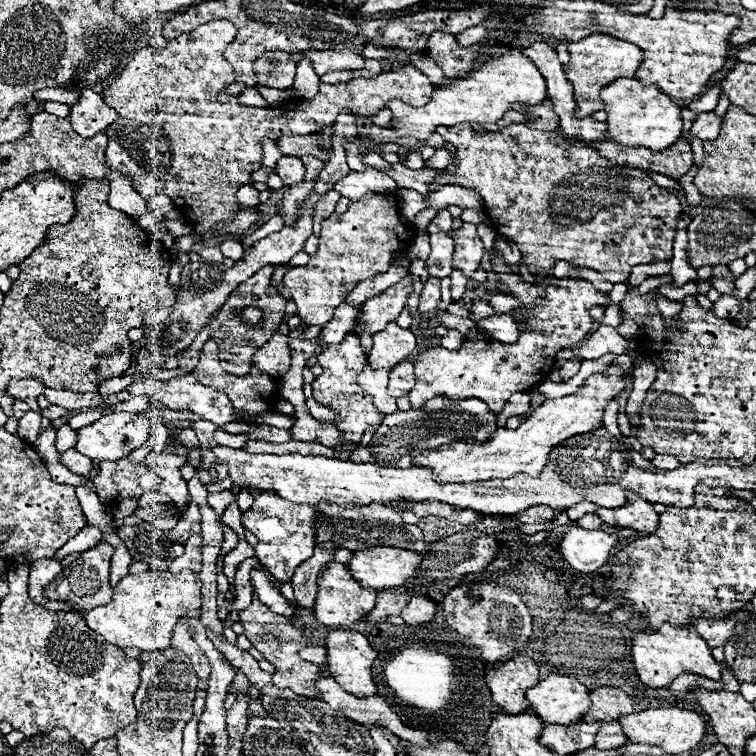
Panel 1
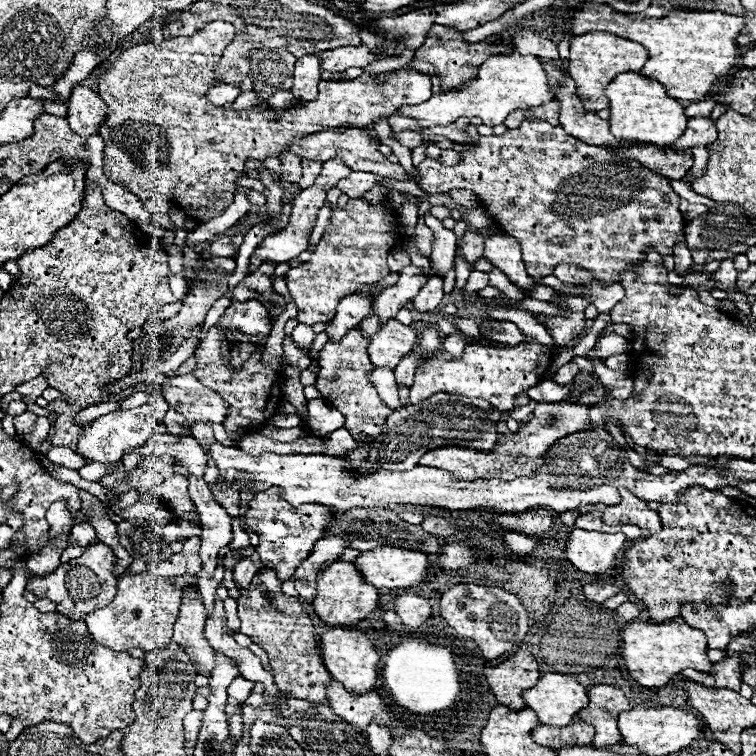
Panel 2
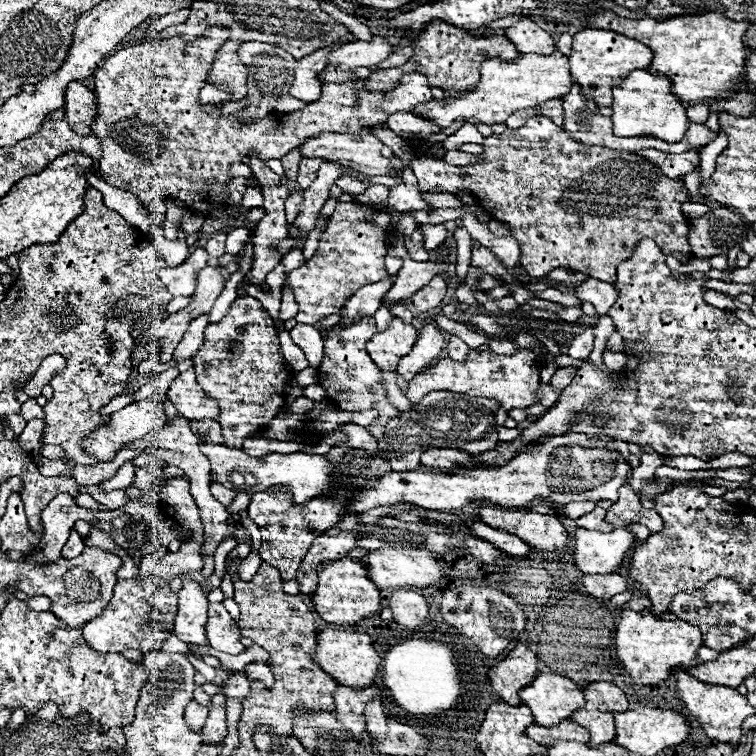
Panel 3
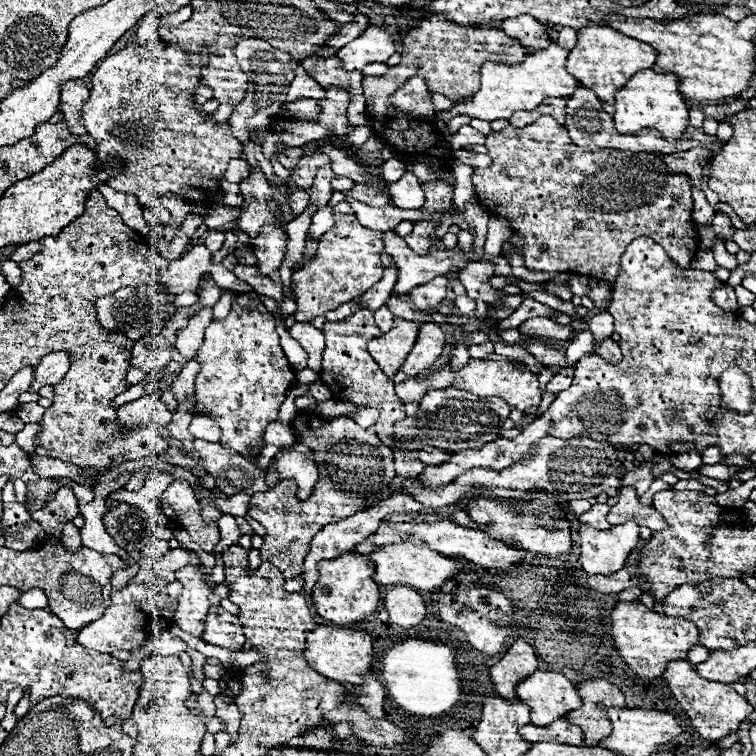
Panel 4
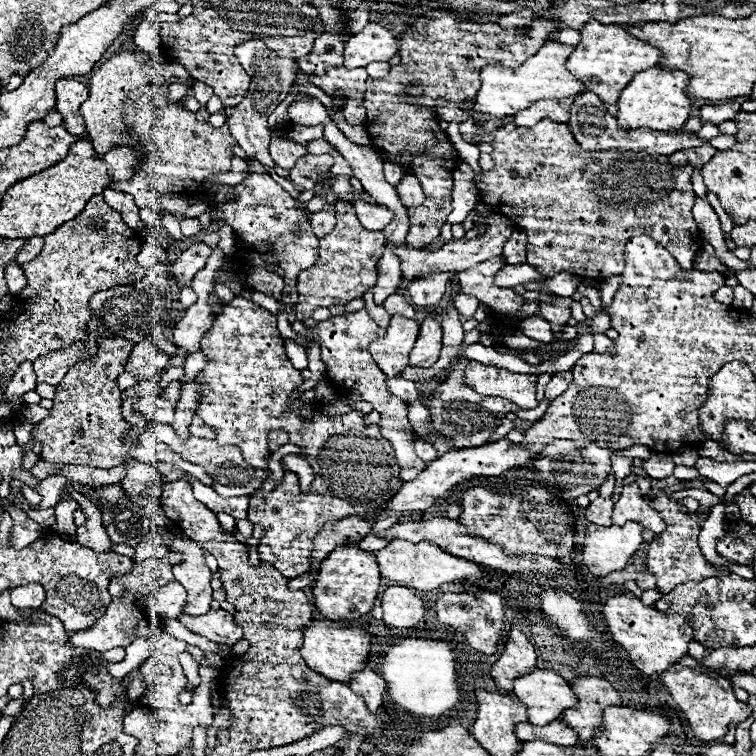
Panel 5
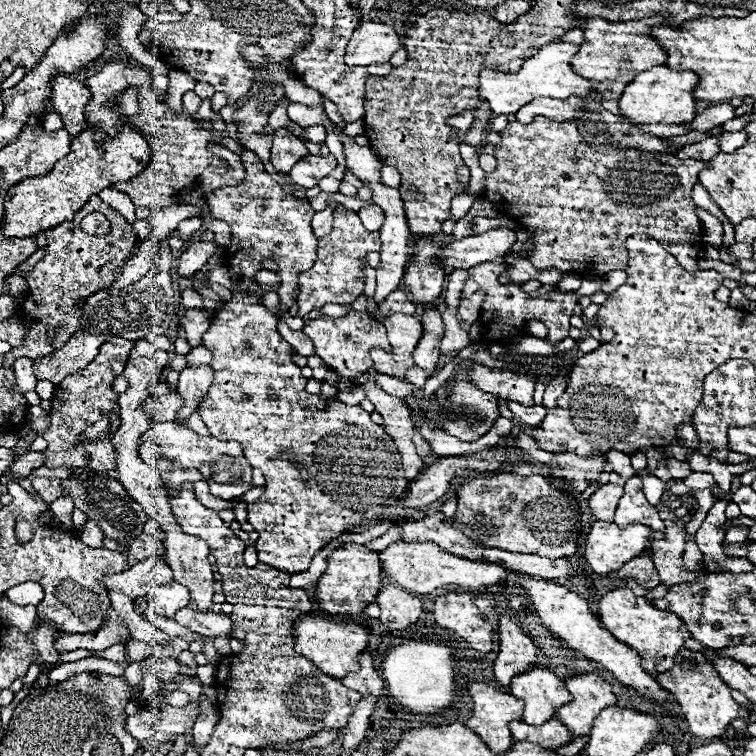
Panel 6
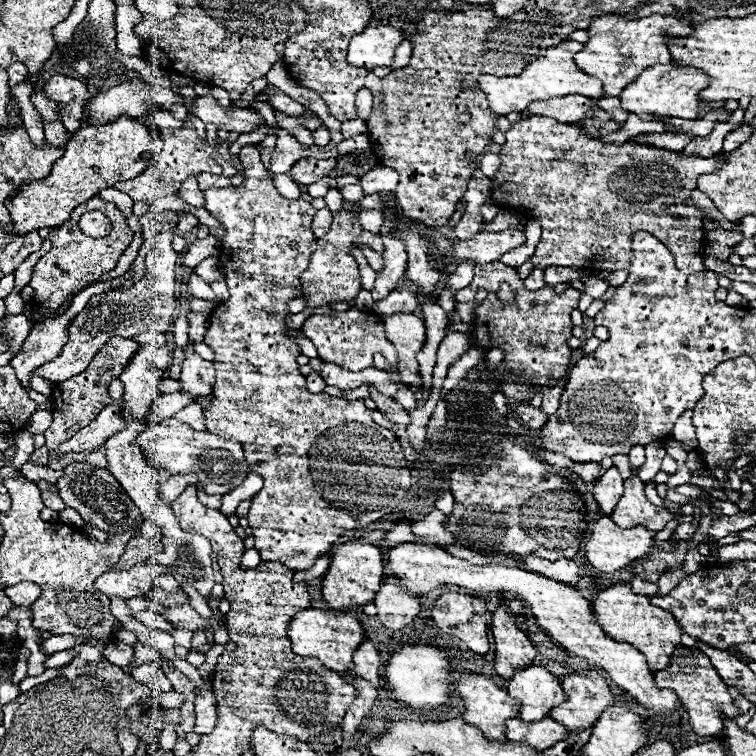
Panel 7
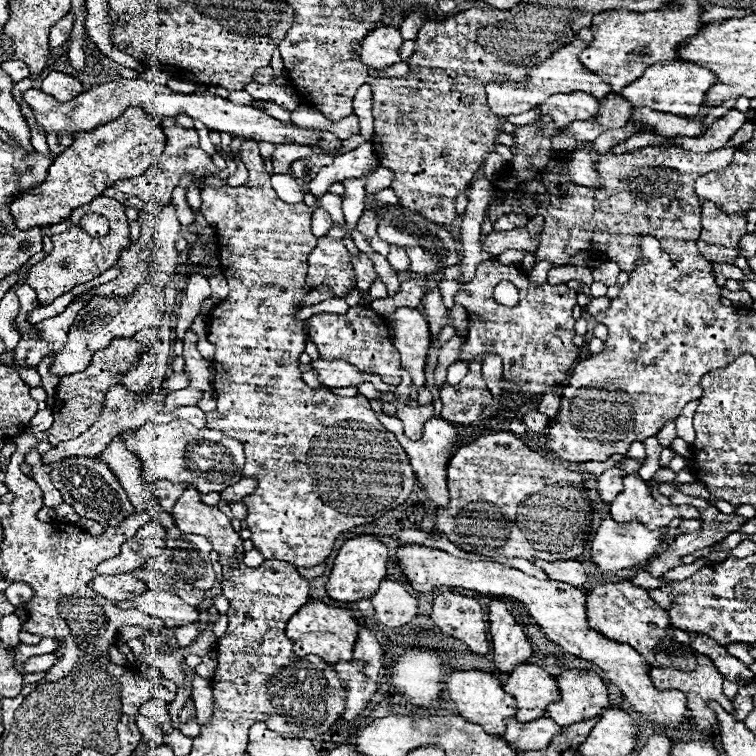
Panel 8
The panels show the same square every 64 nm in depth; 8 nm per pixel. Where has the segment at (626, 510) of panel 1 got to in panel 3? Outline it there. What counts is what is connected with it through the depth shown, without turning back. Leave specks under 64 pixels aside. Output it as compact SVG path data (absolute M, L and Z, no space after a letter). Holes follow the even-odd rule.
M626 484L620 488L620 498L612 508L606 512L606 522L612 526L628 526L628 524L644 524L652 532L660 532L664 528L662 518L656 510L648 510L640 504L640 498L634 490Z

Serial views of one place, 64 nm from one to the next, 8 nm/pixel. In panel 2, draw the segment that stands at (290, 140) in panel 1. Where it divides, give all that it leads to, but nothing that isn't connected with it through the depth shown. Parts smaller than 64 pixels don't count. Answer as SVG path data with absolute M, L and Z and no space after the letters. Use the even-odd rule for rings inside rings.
M344 130L344 132L318 132L318 134L312 134L312 136L306 136L302 140L296 140L288 150L302 156L302 158L310 158L310 160L320 160L320 162L326 162L326 160L332 160L332 158L338 158L342 160L348 168L352 170L360 170L360 172L372 172L376 176L390 176L390 178L396 178L396 180L418 180L416 178L416 170L408 176L404 172L404 168L400 164L392 164L380 150L378 150L380 142L374 138L374 136L368 136L366 130Z

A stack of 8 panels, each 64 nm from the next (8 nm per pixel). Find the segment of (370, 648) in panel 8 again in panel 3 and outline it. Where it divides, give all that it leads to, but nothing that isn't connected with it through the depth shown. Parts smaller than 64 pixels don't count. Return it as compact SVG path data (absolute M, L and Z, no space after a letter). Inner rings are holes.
M376 696L372 702L366 704L366 730L382 740L386 736L386 716L384 716L384 710L382 710L382 698Z

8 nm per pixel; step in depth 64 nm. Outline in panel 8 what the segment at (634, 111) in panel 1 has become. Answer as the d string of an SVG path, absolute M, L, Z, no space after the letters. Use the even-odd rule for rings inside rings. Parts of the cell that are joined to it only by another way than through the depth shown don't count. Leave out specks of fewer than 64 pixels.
M674 62L674 64L654 64L650 66L640 78L636 78L632 84L624 86L620 96L630 100L634 108L638 106L648 106L652 110L660 110L660 112L668 112L668 114L676 114L682 118L690 118L696 116L698 110L704 104L704 96L708 92L710 86L714 86L716 76L714 72L710 72L708 68L702 68L694 62Z

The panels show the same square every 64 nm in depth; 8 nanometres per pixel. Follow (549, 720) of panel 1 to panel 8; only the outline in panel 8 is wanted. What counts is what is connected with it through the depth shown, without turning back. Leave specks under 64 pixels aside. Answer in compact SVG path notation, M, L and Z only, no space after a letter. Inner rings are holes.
M536 664L514 666L502 684L504 692L512 694L518 702L516 720L536 720L544 714L546 706L560 700L556 678Z

